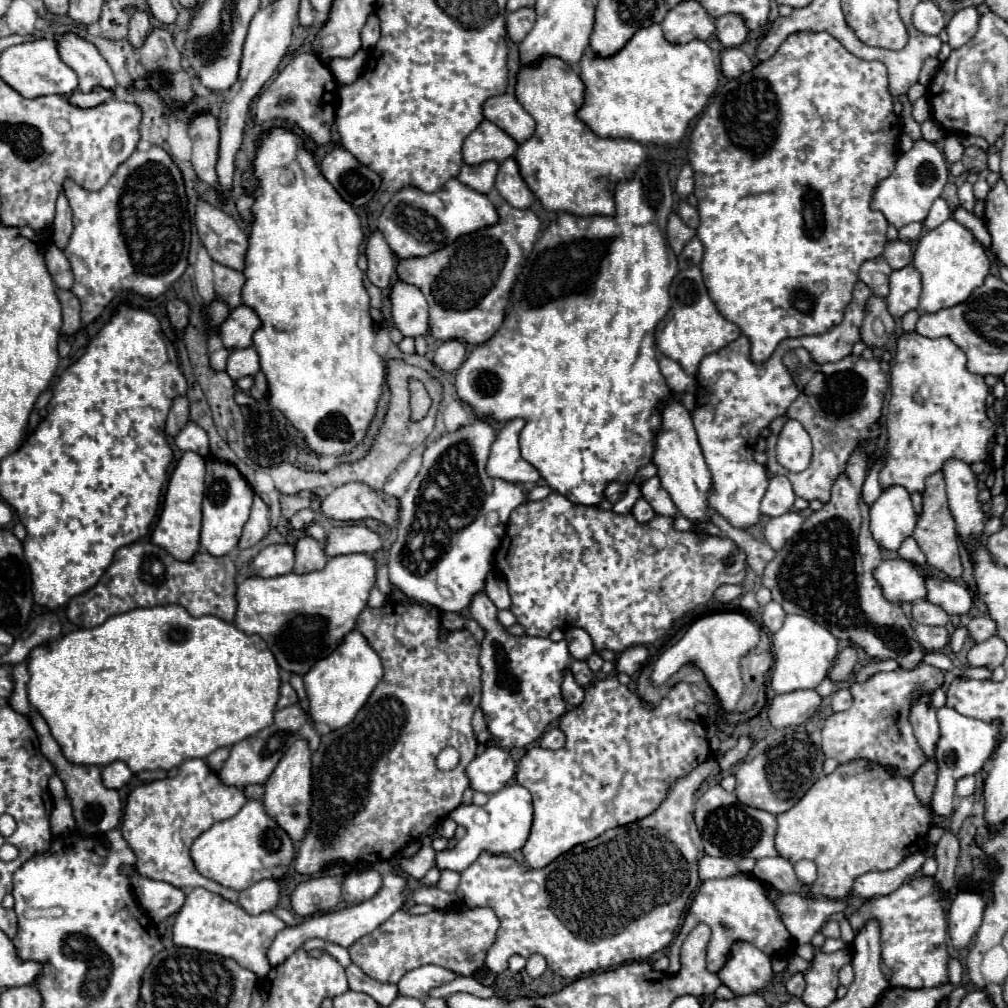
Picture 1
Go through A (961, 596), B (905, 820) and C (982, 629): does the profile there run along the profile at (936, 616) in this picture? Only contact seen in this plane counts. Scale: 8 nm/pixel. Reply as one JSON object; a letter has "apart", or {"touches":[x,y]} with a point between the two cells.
{"A":{"touches":[940,607]},"B":"apart","C":"apart"}

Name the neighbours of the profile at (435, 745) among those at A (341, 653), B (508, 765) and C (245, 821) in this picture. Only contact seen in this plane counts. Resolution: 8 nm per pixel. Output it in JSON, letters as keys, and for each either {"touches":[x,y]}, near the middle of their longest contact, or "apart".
{"A":{"touches":[374,686]},"B":{"touches":[466,772]},"C":{"touches":[295,857]}}

